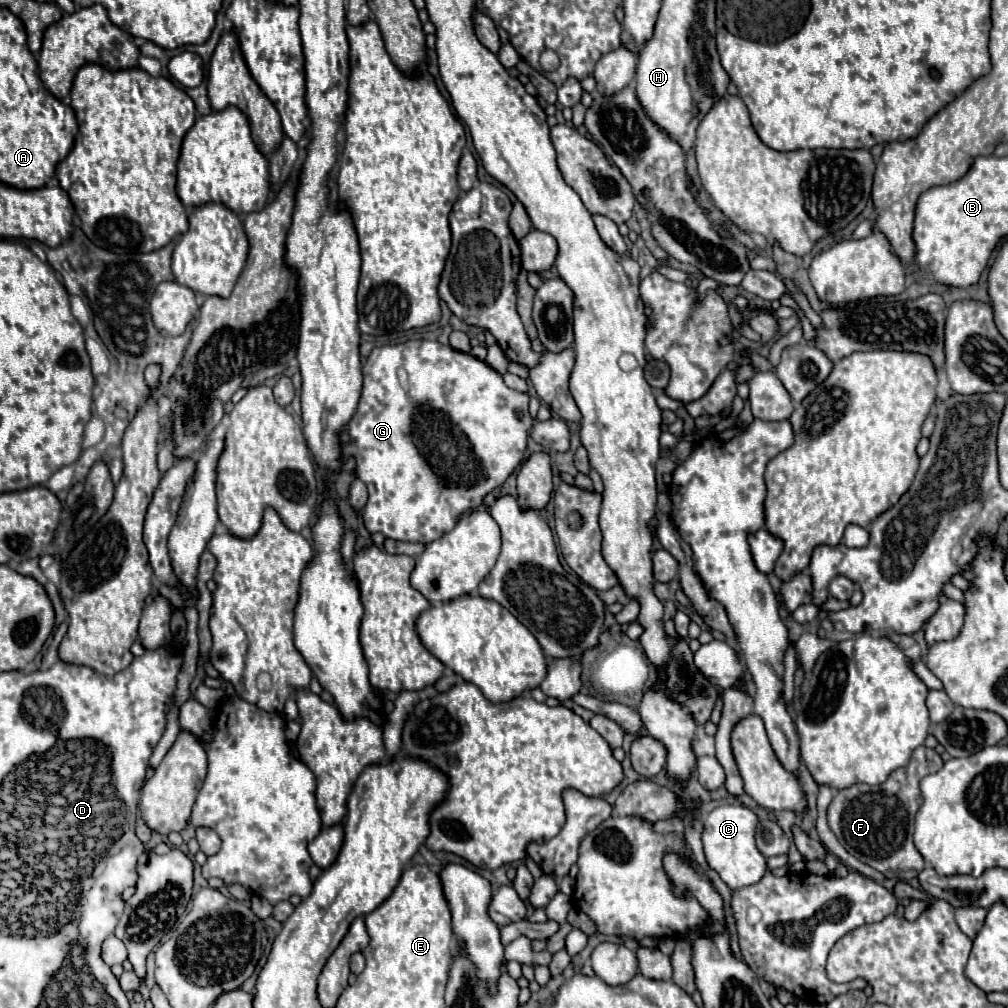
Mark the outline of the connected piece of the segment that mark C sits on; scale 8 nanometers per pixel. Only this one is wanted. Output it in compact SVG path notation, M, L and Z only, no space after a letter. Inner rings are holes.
M738 804L716 806L704 820L702 842L704 842L706 860L732 890L756 884L766 874L766 858L758 852L754 840L756 826L758 826L758 816L750 808Z

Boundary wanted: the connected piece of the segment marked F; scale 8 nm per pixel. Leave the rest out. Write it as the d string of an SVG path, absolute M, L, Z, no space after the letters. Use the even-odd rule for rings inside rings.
M920 746L914 750L912 760L908 766L894 770L886 782L878 784L878 786L868 786L868 784L852 784L848 788L842 788L834 794L830 806L828 806L828 826L830 830L836 834L836 838L840 840L840 844L858 860L862 860L864 864L880 870L880 872L902 872L902 870L916 870L920 872L926 862L922 858L922 854L916 850L912 836L914 836L914 816L916 810L920 806L920 796L918 796L918 782L932 774L938 772L938 768L942 768L942 758L934 748L926 748Z

